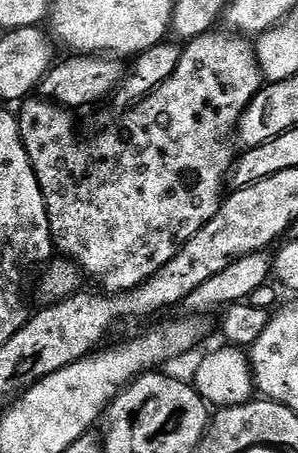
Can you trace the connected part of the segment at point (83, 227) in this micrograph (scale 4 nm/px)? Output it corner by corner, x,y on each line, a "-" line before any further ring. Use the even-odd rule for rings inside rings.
210,30
195,39
188,41
184,45
184,52
179,58
179,64
175,66
174,73
171,74
153,92
146,94
137,103
126,107
125,112
118,120
113,121
103,132
84,132
77,125
77,120
68,107
54,103
51,100
42,98
29,98
20,105
21,112
16,113
17,125
21,131
21,141
27,150
27,158
35,170
35,178
39,182
39,190
45,199
45,209
49,219
49,234
53,238
54,249
62,257
71,258
73,263
80,266
86,273
98,276
106,284
110,293
129,292
132,288
137,288
147,278
153,276
175,258
175,254
211,218
215,218
217,211
221,209
223,203
223,193
227,188
227,177
235,163
235,151
233,152
233,140
235,144
235,133
241,123
241,115
245,108
257,96
263,87
263,77
261,66
257,61
257,49
252,43
249,44
244,35
234,34
232,31
217,32

